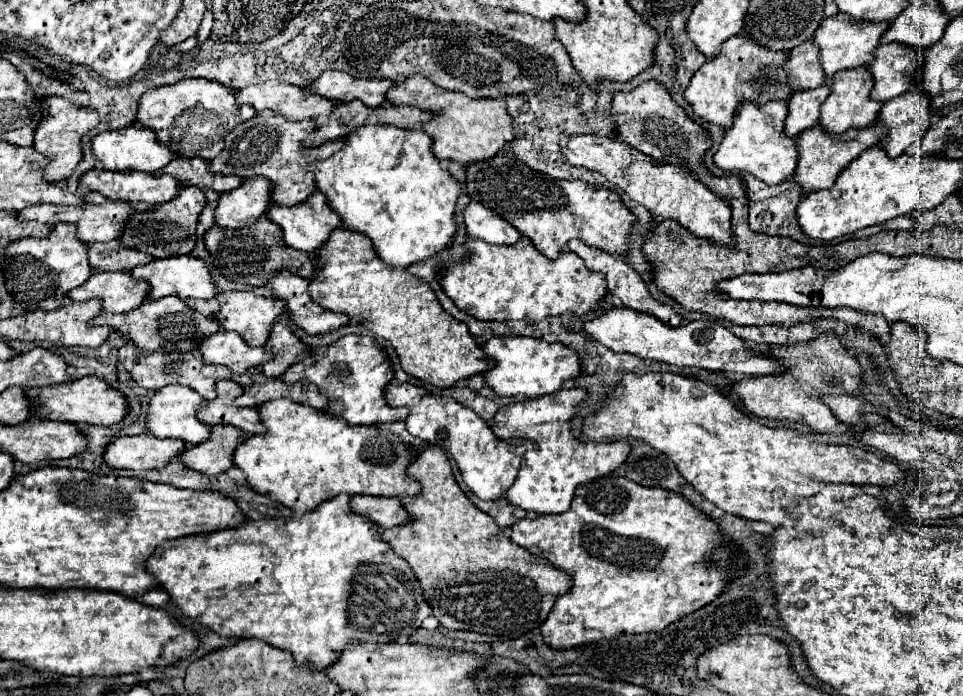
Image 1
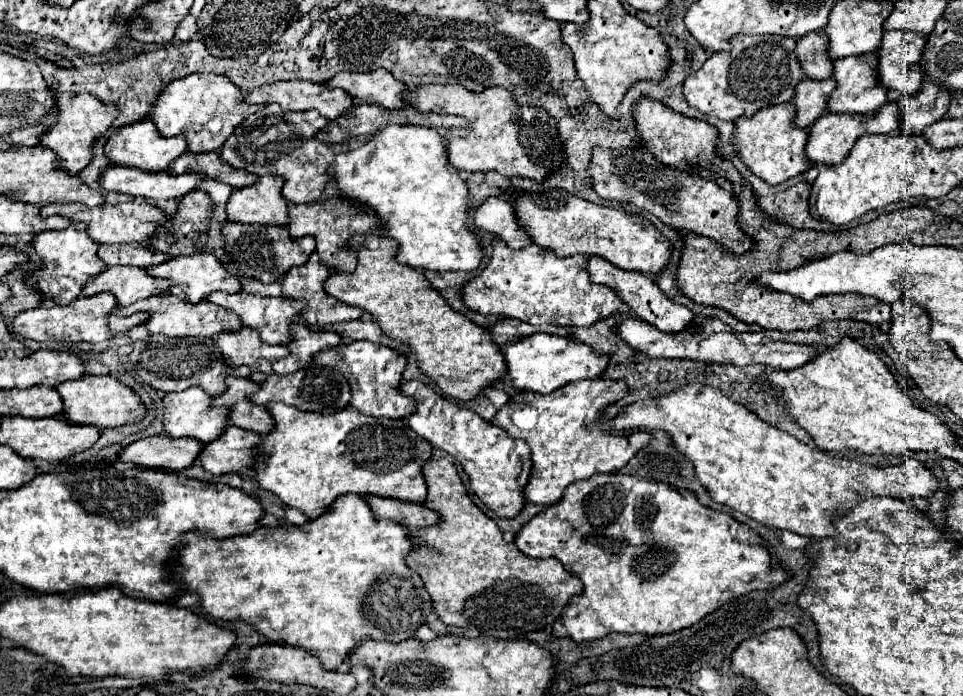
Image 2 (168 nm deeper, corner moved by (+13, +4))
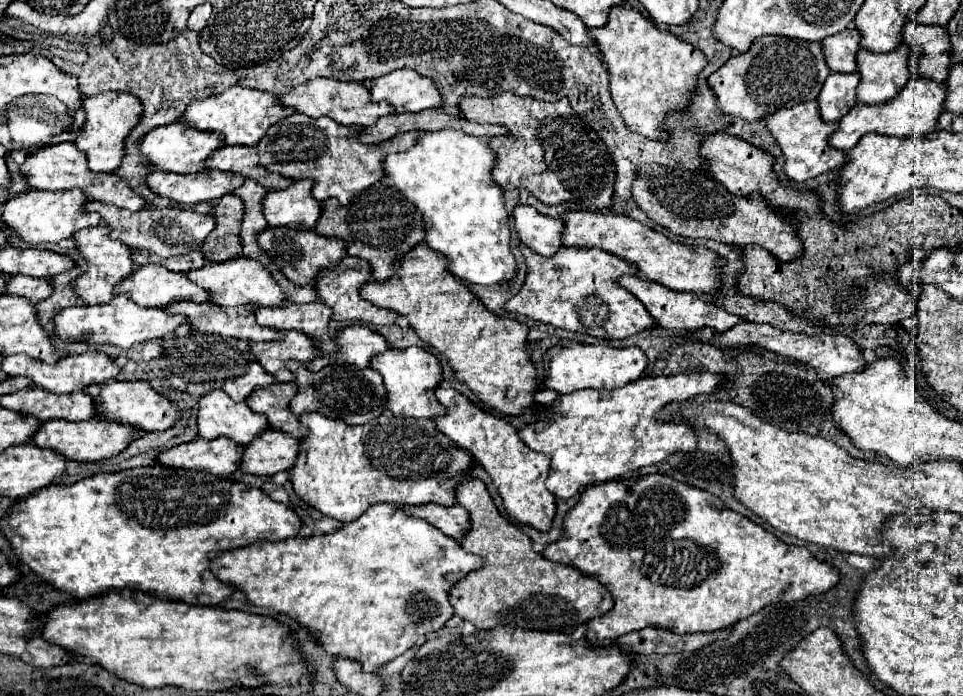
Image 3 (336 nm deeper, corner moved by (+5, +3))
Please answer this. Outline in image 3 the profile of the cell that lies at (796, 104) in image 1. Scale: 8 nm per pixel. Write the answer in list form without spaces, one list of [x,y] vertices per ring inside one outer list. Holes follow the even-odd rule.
[[[831,73],[819,93],[819,109],[823,121],[839,121],[857,103],[859,73]]]

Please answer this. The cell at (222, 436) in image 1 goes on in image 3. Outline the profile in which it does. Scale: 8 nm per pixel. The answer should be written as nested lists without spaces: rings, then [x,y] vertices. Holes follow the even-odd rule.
[[[269,429],[245,447],[241,469],[253,475],[275,475],[279,471],[289,471],[297,453],[299,439],[283,431]]]

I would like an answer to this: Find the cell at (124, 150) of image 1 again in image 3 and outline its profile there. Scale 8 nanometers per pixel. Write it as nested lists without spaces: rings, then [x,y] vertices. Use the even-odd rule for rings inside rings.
[[[183,121],[171,123],[171,125],[161,125],[153,131],[149,131],[143,141],[141,141],[141,153],[151,159],[153,169],[161,171],[171,171],[171,173],[199,173],[205,171],[205,161],[209,155],[223,147],[223,135],[221,133],[209,133],[209,131],[199,131]]]

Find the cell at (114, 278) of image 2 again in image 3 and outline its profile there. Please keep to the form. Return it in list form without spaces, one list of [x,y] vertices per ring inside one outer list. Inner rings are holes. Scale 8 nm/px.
[[[161,265],[139,267],[115,291],[131,293],[131,299],[141,307],[167,307],[175,301],[209,301],[209,293],[189,281],[185,273],[175,273]]]

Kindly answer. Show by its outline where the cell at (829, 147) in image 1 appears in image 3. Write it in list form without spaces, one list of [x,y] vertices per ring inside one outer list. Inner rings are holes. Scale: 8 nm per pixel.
[[[913,77],[899,95],[895,95],[891,101],[887,103],[879,103],[879,105],[863,105],[857,103],[841,121],[839,121],[839,129],[829,137],[831,139],[831,147],[835,149],[853,149],[857,145],[857,141],[869,133],[881,133],[881,135],[891,135],[891,137],[919,137],[919,135],[927,135],[933,133],[937,129],[937,119],[945,109],[945,85],[939,83],[931,83],[927,77]]]

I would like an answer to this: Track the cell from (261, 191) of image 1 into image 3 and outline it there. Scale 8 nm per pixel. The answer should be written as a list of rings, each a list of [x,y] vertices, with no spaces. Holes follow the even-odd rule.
[[[295,181],[283,191],[265,195],[265,219],[269,227],[313,229],[321,217],[321,203],[311,197],[313,181]]]

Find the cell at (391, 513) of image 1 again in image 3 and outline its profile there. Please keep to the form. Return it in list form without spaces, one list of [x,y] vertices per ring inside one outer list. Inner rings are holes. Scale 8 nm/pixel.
[[[429,503],[429,505],[419,505],[419,507],[403,507],[403,511],[407,515],[417,515],[417,517],[425,519],[427,523],[441,529],[445,535],[449,535],[457,541],[461,541],[471,529],[469,513],[461,505],[443,507],[443,505]]]

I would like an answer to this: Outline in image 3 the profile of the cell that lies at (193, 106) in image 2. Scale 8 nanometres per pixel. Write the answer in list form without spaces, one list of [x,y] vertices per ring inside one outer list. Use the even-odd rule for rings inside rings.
[[[235,85],[235,87],[225,89],[221,95],[213,95],[203,101],[193,101],[183,115],[183,121],[201,131],[223,133],[227,145],[257,145],[263,133],[267,133],[267,129],[275,125],[275,121],[289,117],[293,113],[295,109],[279,105],[277,97],[267,91],[257,91],[257,89]]]

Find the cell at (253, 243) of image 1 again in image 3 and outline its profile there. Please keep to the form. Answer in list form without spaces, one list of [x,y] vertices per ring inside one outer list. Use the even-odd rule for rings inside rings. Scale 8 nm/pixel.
[[[277,227],[277,229],[265,229],[259,233],[259,245],[269,253],[269,257],[281,267],[281,271],[287,275],[287,279],[295,285],[307,285],[313,283],[323,269],[333,269],[339,265],[339,259],[347,255],[345,241],[339,237],[323,237],[315,231],[305,231],[305,229],[287,229],[287,227]]]

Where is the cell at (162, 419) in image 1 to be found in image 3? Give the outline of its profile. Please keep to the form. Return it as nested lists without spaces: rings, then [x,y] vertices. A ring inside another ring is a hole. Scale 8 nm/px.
[[[221,389],[199,399],[197,427],[203,439],[229,437],[239,445],[249,445],[259,433],[269,429],[267,417],[251,411],[245,401],[235,403]]]

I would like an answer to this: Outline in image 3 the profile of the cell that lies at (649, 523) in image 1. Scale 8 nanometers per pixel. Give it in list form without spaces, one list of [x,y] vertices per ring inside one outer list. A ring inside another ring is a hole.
[[[645,475],[587,487],[563,525],[563,537],[549,545],[543,557],[599,579],[615,597],[615,607],[607,615],[587,623],[585,637],[593,645],[645,627],[661,627],[679,635],[725,629],[765,605],[819,595],[833,589],[839,581],[839,571],[829,563],[817,561],[809,549],[779,541],[745,515],[727,509],[719,497],[667,475]]]

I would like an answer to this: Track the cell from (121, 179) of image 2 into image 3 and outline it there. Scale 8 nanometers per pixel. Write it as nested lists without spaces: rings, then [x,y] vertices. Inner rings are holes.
[[[155,171],[147,175],[147,185],[161,197],[169,197],[181,205],[197,205],[221,199],[243,185],[245,177],[223,171],[201,171],[193,175],[177,175]]]

